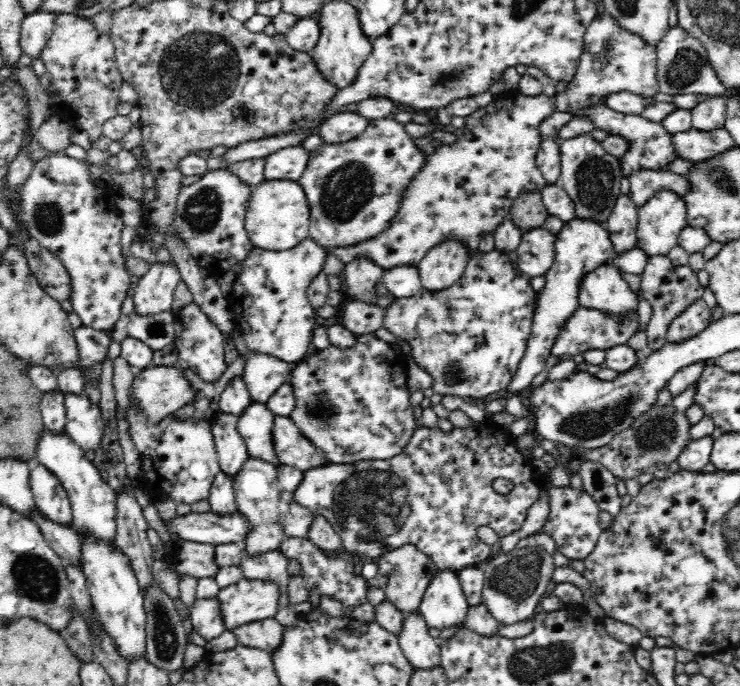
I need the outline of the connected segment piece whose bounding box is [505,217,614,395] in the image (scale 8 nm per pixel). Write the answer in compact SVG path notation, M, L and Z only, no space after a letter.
M575 217L570 222L564 223L562 230L556 235L553 265L543 276L546 279L543 289L537 293L537 299L535 299L531 335L528 337L516 372L505 388L506 394L522 394L531 386L532 380L546 369L546 360L551 355L552 346L560 334L560 328L580 308L579 292L582 280L612 258L614 258L612 243L604 224L596 224L594 220L578 220Z

